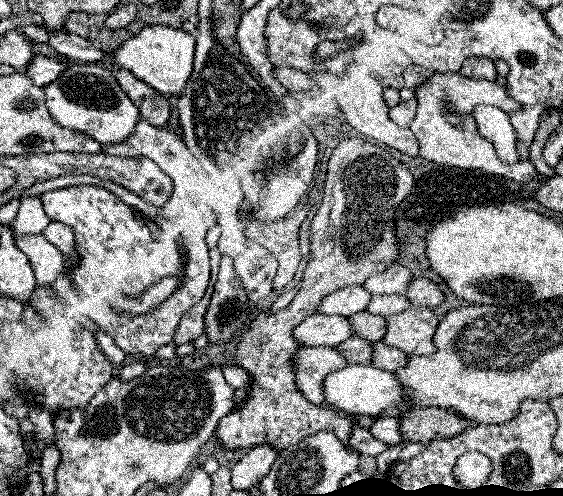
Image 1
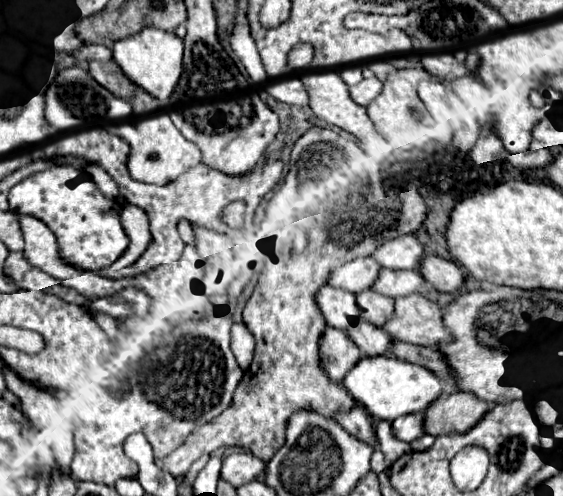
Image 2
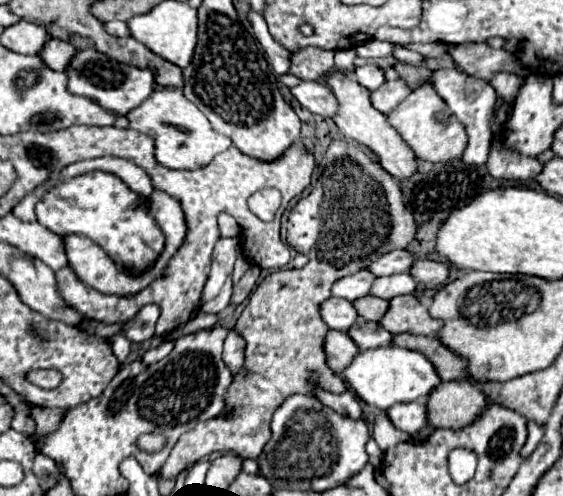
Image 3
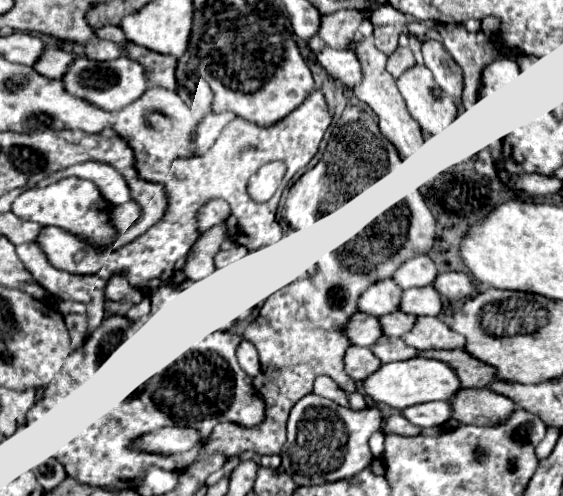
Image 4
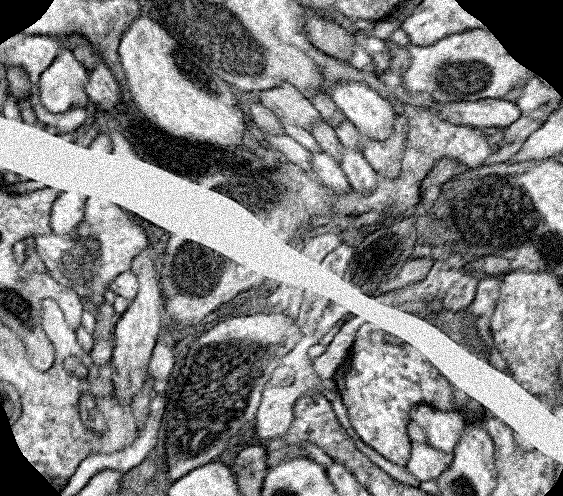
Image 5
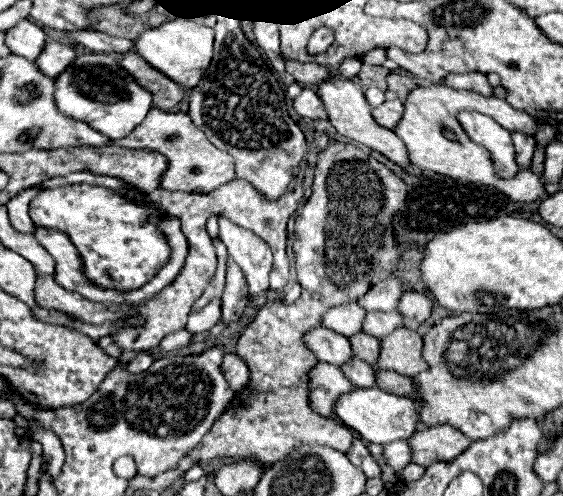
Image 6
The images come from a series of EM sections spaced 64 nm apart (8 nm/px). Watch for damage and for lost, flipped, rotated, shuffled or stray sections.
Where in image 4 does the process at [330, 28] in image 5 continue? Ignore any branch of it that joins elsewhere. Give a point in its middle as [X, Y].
[476, 406]

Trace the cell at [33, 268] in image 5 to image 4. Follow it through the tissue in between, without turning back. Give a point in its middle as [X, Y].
[470, 52]

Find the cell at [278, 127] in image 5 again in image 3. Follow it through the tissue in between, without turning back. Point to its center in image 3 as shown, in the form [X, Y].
[430, 272]

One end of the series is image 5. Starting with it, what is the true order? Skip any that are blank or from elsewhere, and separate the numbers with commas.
5, 1, 6, 2, 3, 4

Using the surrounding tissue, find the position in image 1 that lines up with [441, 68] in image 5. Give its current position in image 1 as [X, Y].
[317, 470]

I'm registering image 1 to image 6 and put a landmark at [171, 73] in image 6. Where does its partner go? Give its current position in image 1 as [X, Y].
[157, 82]

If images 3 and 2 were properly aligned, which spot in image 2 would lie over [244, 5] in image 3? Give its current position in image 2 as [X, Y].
[236, 36]

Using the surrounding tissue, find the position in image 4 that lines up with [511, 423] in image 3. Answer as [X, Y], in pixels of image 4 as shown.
[532, 417]

